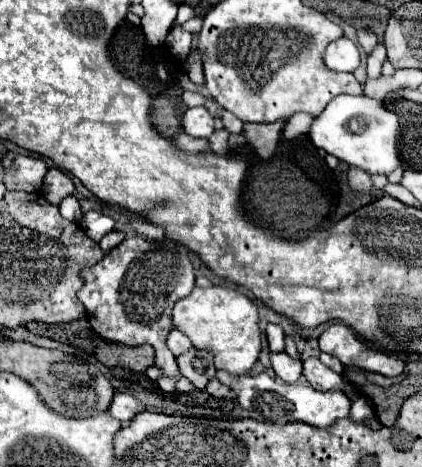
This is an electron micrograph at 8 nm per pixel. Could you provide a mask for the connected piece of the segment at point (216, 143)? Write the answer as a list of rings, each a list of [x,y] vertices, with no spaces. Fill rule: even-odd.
[[[227,129],[215,131],[215,133],[213,133],[211,137],[209,137],[209,149],[205,149],[203,153],[215,153],[215,155],[227,155],[227,153],[229,153],[227,137],[229,137],[229,131],[227,131]]]

